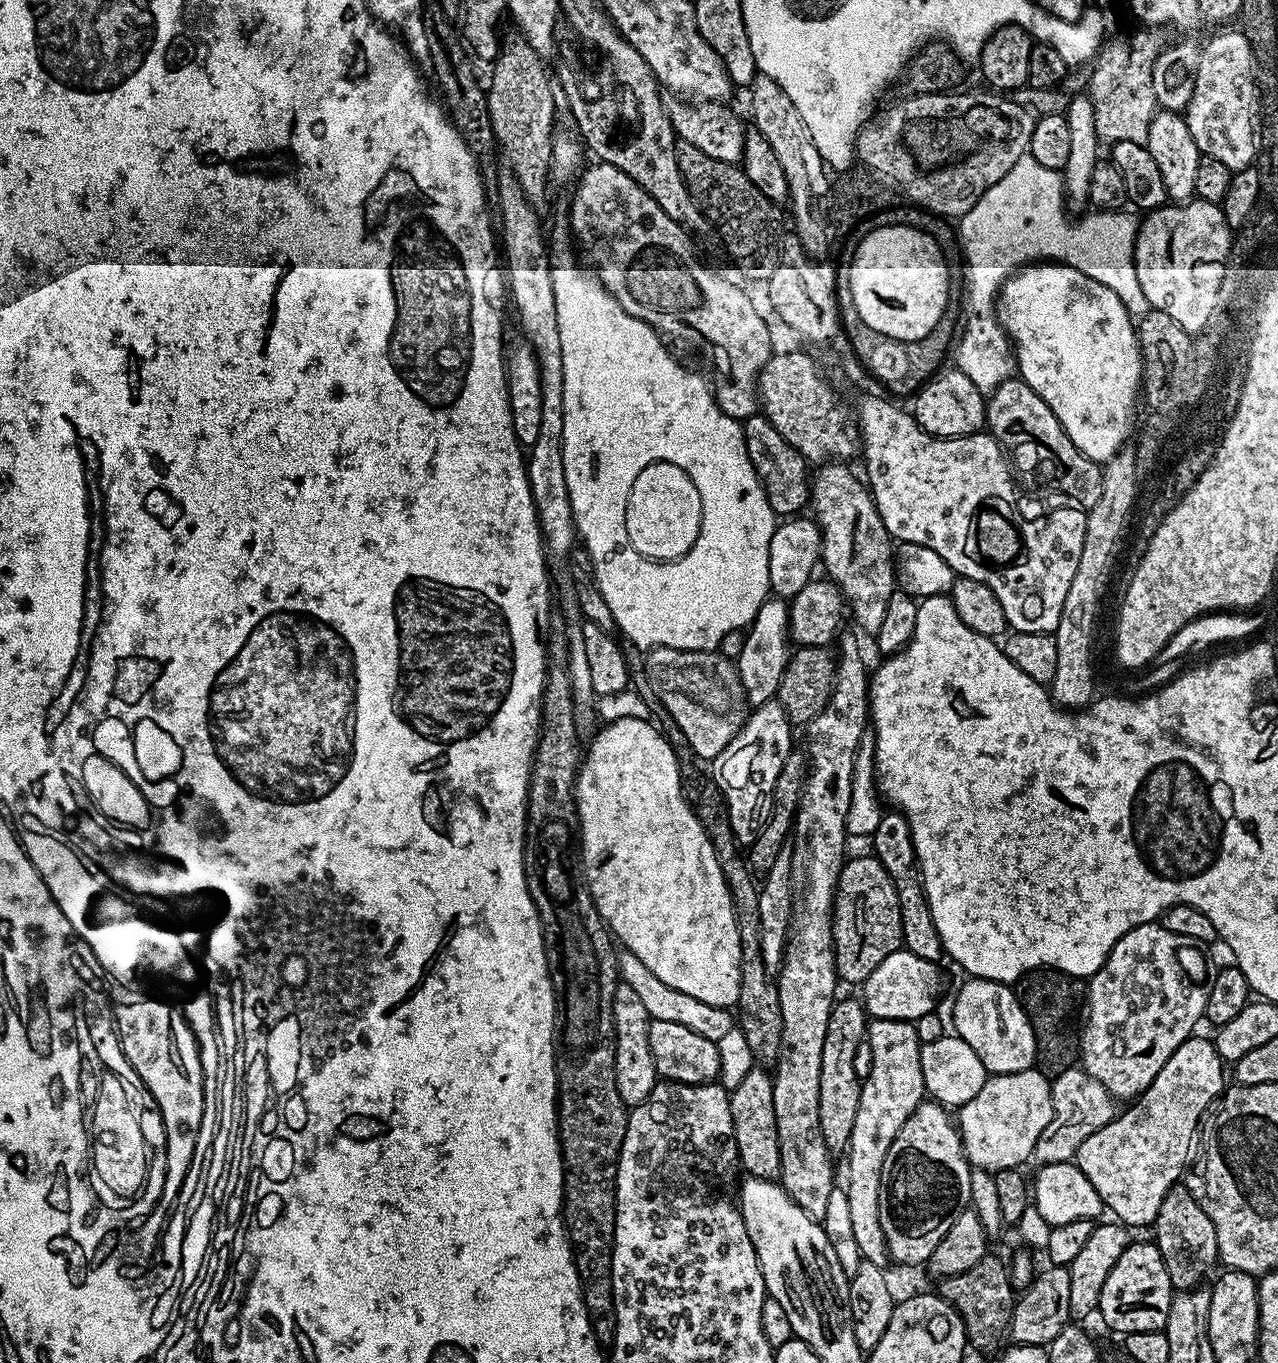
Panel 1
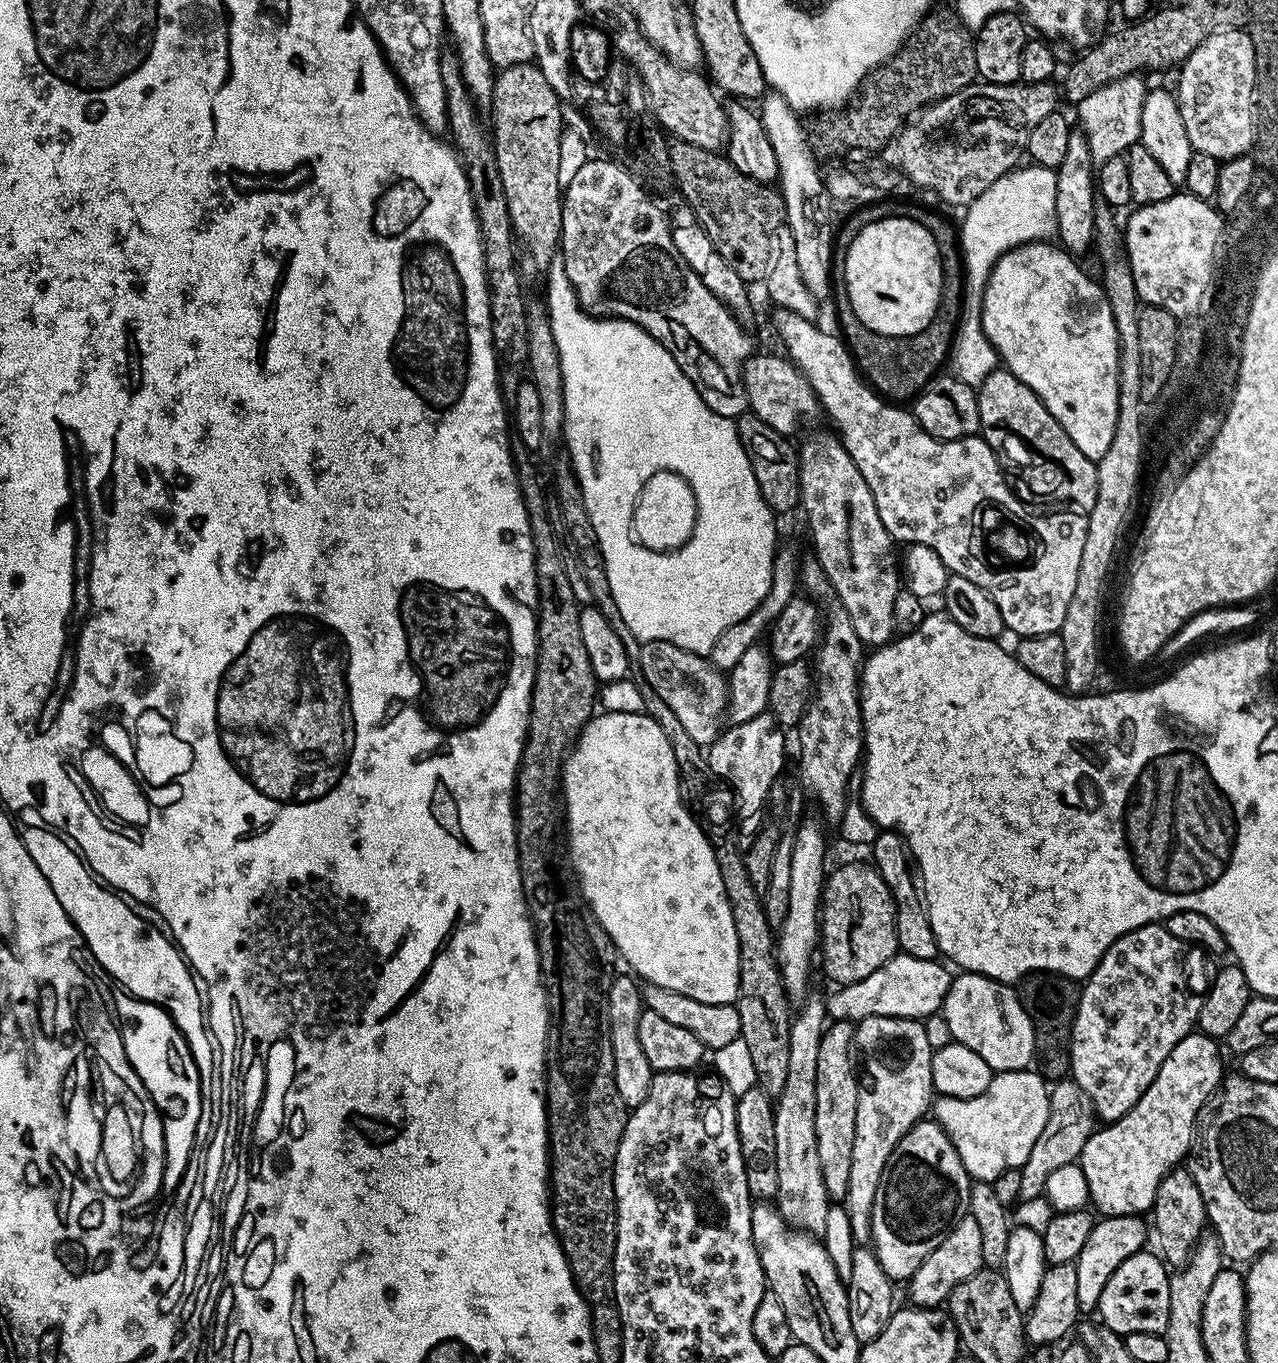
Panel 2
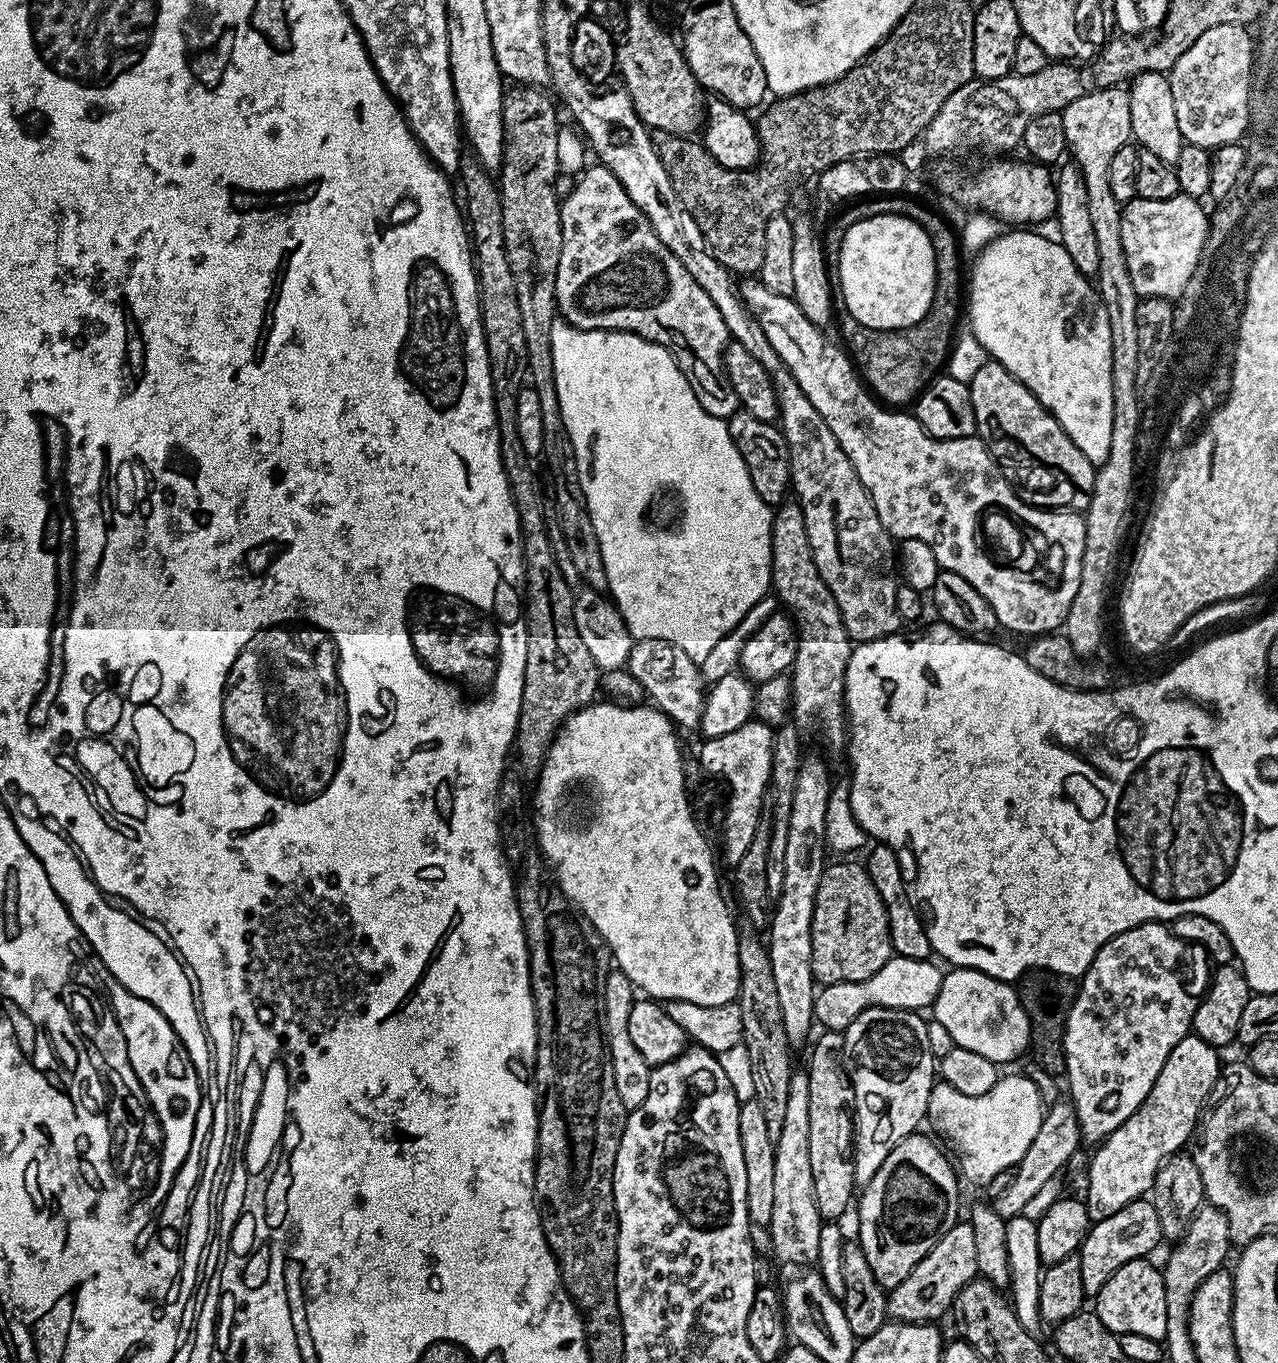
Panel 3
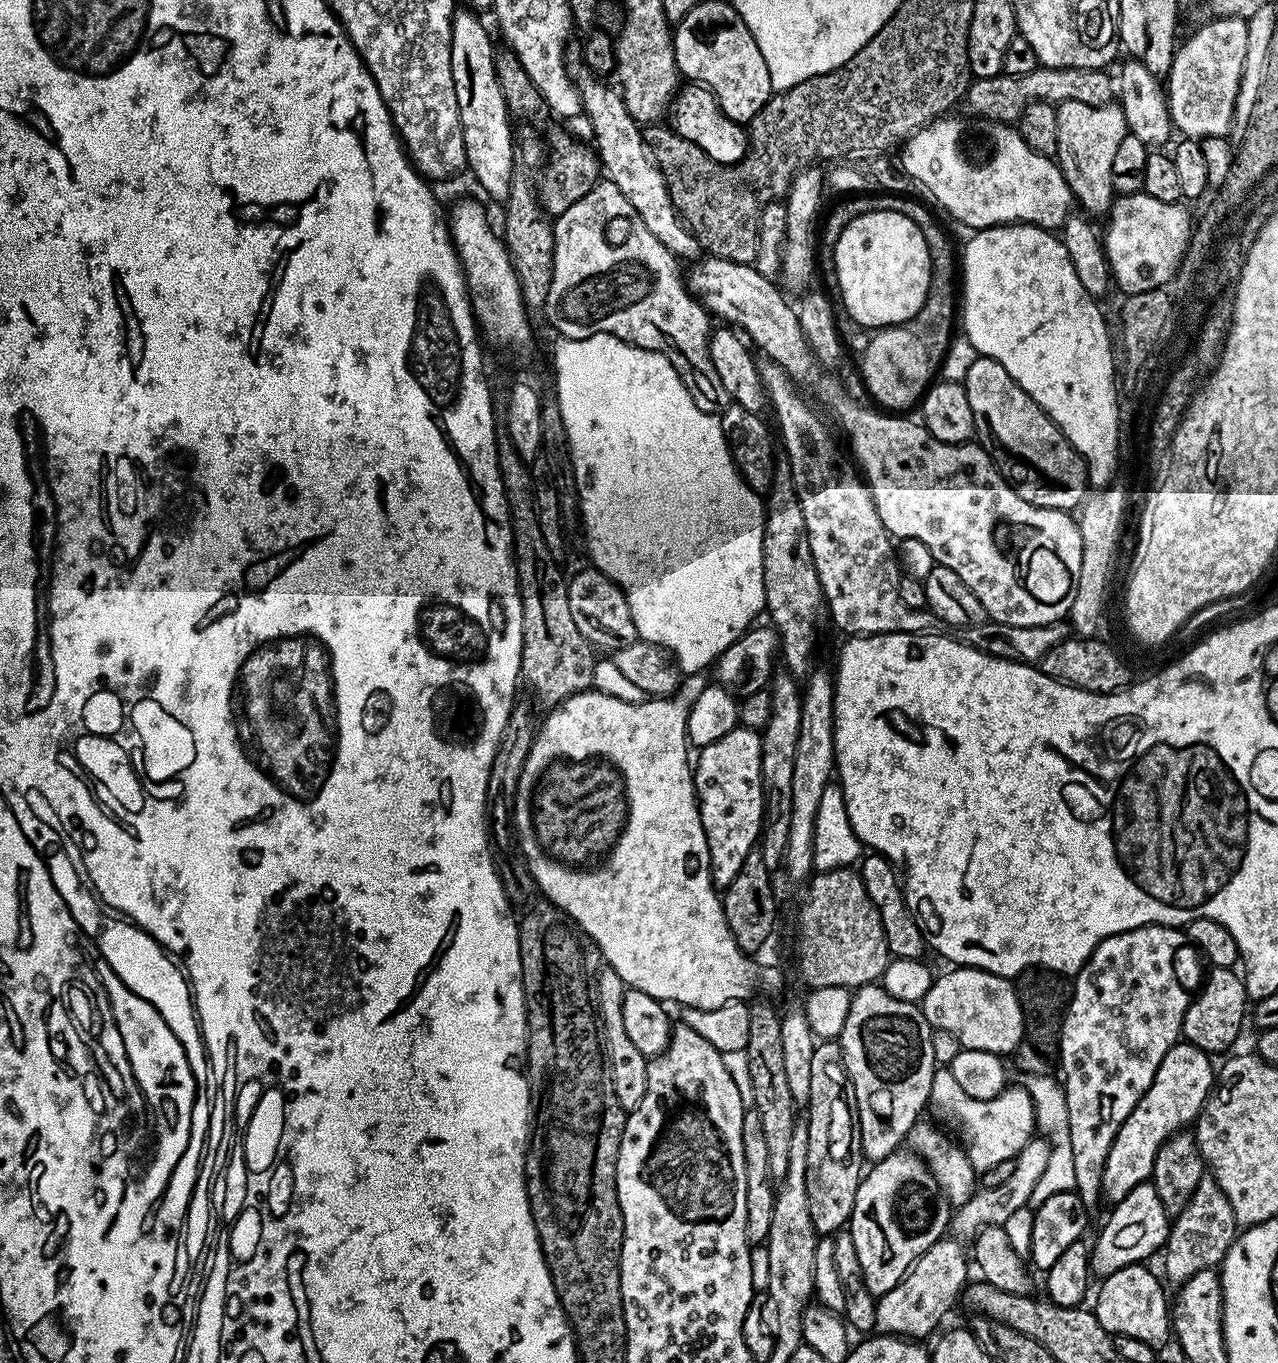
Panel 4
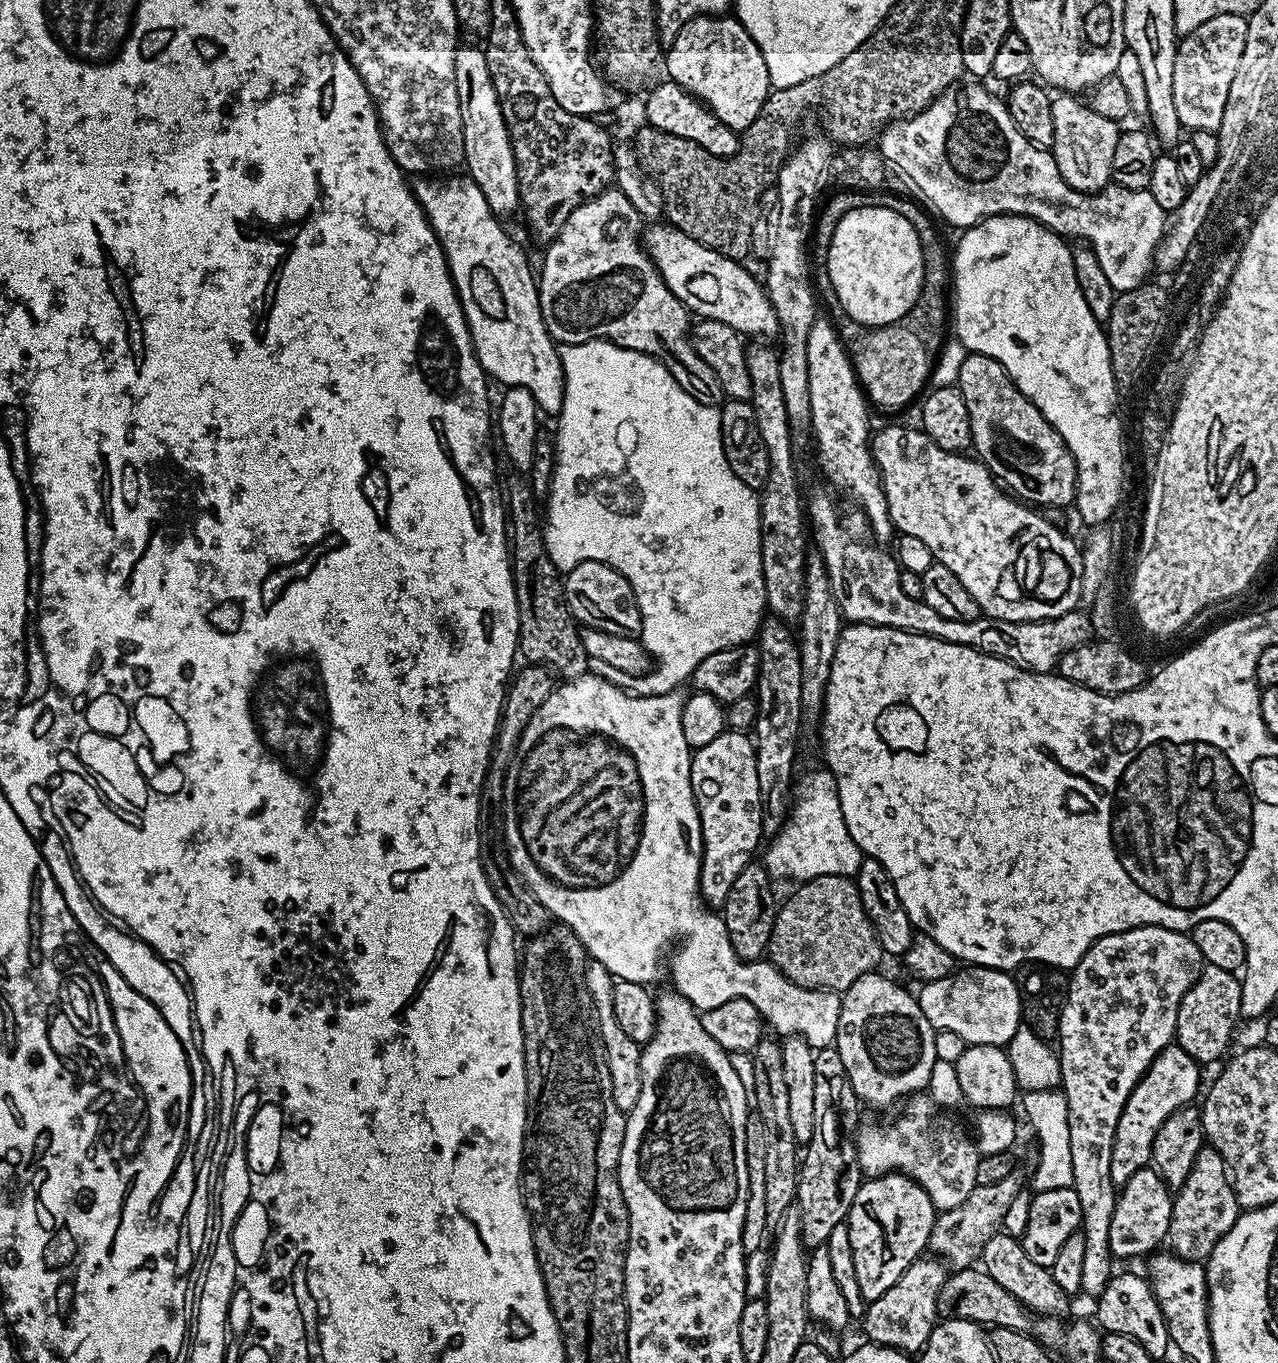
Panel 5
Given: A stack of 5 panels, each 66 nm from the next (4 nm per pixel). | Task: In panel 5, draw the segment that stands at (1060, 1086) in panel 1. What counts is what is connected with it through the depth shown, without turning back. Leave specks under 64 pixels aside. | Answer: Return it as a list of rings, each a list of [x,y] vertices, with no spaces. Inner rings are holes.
[[[1014,1171],[1002,1178],[1002,1182],[993,1182],[991,1186],[977,1184],[974,1190],[970,1190],[970,1198],[966,1198],[962,1206],[954,1206],[950,1210],[940,1212],[928,1239],[927,1251],[949,1265],[952,1263],[953,1269],[973,1267],[980,1260],[986,1242],[990,1242],[995,1232],[1003,1229],[1003,1219],[1011,1202],[1025,1187],[1026,1176],[1023,1176],[1022,1172]]]

